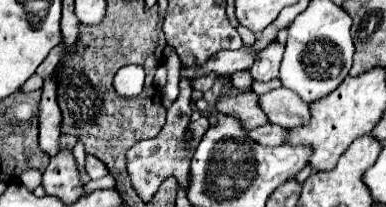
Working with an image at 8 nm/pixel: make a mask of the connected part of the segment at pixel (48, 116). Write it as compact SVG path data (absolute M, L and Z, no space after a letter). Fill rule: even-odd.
M54 70L46 80L42 88L42 100L38 106L38 118L40 118L40 148L50 158L60 152L60 124L62 114L56 102L56 82L58 82L58 70Z

